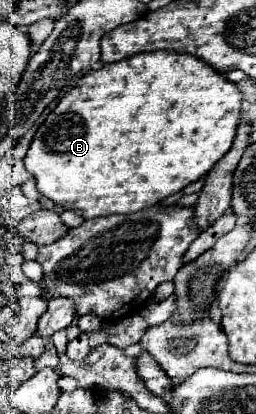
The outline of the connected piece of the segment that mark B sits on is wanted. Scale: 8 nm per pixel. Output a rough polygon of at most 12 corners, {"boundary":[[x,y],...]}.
{"boundary":[[194,56],[82,76],[24,158],[82,218],[230,150],[240,90]]}

